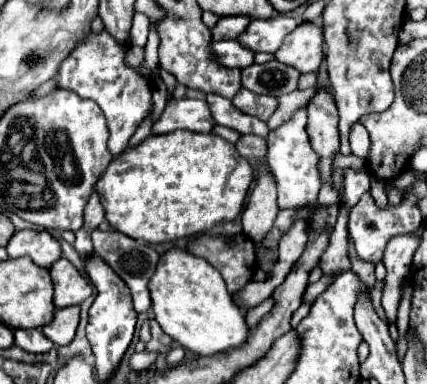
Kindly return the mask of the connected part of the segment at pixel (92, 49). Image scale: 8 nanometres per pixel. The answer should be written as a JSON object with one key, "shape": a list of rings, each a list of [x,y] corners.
{"shape":[[[101,32],[99,36],[89,34],[79,48],[63,60],[57,80],[59,88],[73,90],[81,98],[91,98],[93,102],[99,104],[107,118],[107,128],[109,128],[109,150],[117,158],[123,150],[127,150],[127,140],[129,136],[135,134],[139,124],[151,114],[151,84],[137,74],[135,70],[127,68],[123,58],[125,58],[125,46],[117,44],[107,32]]]}

